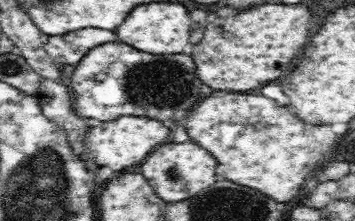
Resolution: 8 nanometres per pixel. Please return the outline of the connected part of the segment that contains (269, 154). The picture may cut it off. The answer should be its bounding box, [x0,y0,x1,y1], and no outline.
[185,92,337,203]

